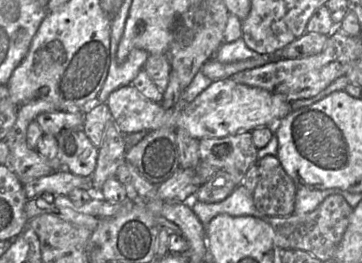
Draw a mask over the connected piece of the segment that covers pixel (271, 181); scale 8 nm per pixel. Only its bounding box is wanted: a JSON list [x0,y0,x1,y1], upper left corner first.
[253,155,297,216]

